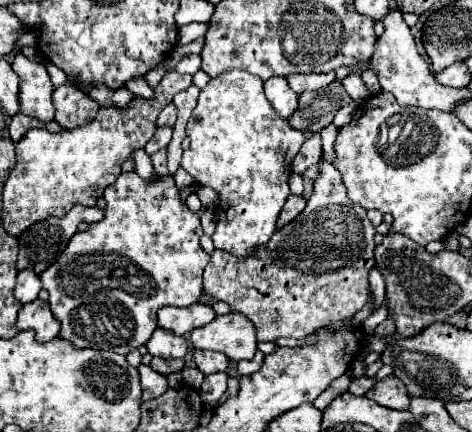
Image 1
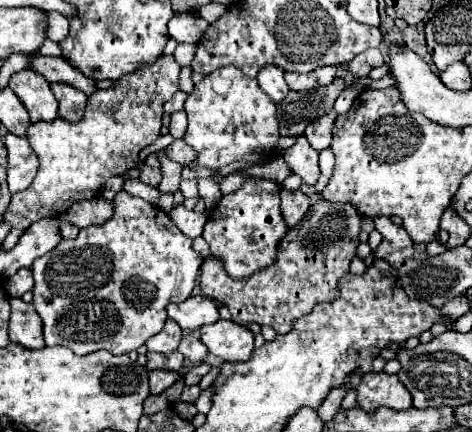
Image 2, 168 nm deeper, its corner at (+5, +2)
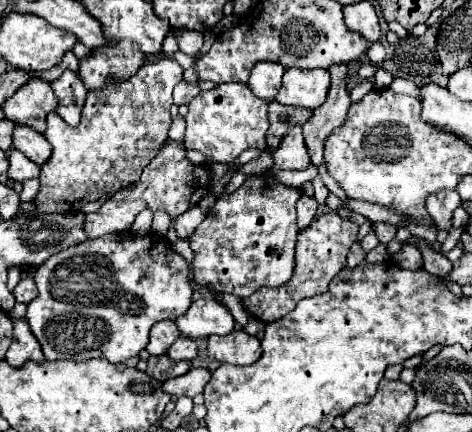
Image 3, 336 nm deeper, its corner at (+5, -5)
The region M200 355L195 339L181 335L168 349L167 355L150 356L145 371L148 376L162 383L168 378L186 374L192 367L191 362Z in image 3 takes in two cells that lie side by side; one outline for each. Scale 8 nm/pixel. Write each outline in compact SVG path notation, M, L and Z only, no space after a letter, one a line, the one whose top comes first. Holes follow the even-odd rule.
M181 335L174 341L172 347L168 349L167 355L172 360L192 362L201 354L195 339Z
M168 355L159 357L150 356L145 371L148 376L162 383L168 380L168 378L183 376L191 367L191 362L172 360Z

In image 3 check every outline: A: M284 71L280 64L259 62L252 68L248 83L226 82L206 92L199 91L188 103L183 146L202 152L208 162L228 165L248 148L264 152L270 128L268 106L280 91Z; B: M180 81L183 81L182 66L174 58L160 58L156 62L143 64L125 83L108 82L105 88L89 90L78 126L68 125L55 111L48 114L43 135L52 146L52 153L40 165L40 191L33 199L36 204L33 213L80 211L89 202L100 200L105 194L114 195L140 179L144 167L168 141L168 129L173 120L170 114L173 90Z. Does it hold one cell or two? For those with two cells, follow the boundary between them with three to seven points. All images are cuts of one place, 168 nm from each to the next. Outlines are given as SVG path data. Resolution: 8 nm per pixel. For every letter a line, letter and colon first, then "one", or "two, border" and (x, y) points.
A: two, border (247, 83), (257, 95), (268, 103)
B: one

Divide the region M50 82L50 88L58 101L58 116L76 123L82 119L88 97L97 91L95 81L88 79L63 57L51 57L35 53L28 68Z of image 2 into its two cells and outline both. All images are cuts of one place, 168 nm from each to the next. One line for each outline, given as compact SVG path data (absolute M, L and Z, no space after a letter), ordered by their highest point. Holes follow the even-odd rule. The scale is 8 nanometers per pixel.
M35 53L30 57L27 69L38 73L50 84L58 82L72 85L88 96L97 91L95 81L88 79L82 72L72 67L63 57L51 57Z
M54 82L50 88L58 101L58 116L71 123L80 121L84 116L89 96L65 83Z

